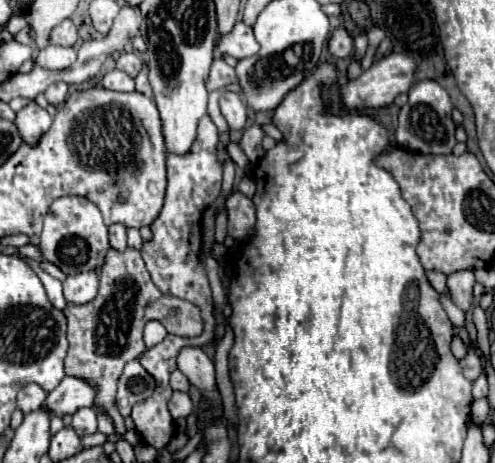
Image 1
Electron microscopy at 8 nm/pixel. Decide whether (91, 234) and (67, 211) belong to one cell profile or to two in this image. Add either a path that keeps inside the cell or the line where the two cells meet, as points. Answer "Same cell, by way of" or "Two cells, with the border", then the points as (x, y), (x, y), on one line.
Same cell, by way of (83, 233)

